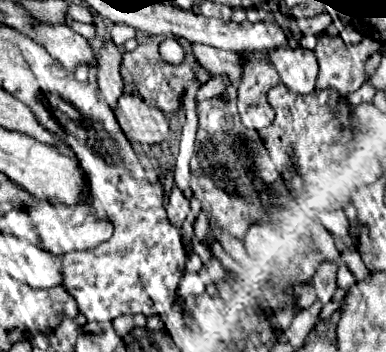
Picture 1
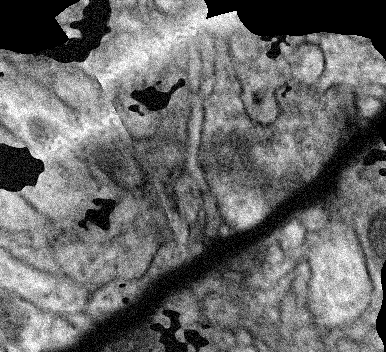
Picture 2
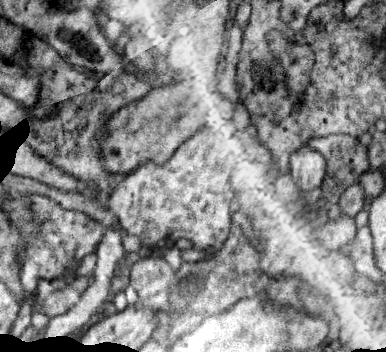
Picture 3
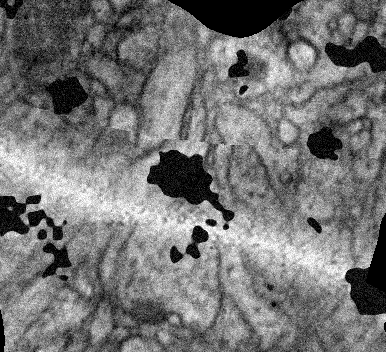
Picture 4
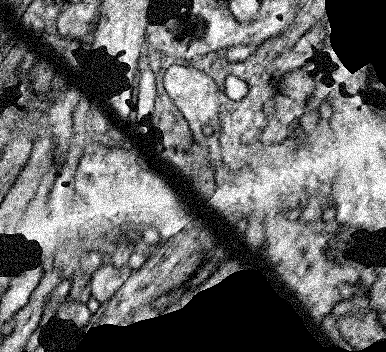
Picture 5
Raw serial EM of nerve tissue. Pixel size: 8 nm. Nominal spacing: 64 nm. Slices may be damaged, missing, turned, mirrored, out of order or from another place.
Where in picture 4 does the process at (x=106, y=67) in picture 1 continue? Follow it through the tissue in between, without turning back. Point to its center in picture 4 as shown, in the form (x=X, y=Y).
(x=102, y=107)

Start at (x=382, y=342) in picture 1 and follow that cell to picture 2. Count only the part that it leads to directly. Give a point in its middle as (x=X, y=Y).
(x=340, y=286)

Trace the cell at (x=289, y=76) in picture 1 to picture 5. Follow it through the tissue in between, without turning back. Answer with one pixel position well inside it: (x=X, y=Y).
(x=245, y=6)

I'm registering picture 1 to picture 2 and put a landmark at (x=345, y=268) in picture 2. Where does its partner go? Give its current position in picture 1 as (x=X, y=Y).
(x=376, y=307)

